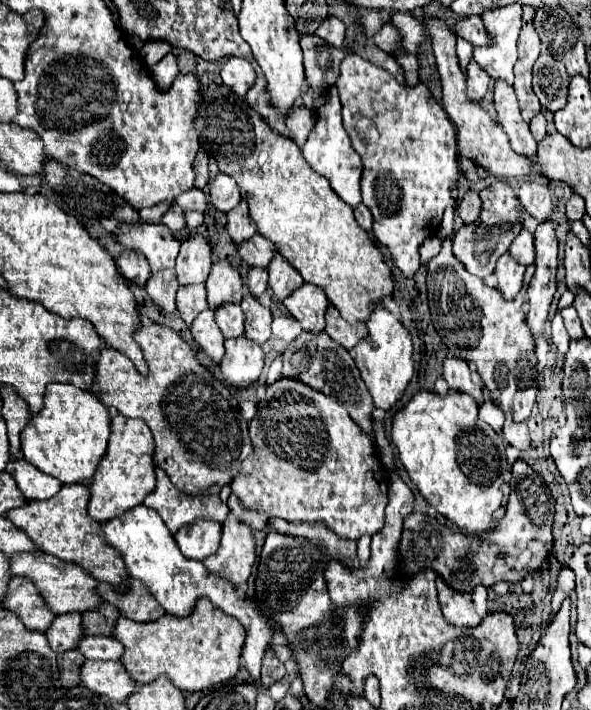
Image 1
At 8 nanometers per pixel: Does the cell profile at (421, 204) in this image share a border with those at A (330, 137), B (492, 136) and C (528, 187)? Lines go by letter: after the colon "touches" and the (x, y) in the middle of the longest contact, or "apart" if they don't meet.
A: touches (350, 142)
B: touches (455, 133)
C: apart

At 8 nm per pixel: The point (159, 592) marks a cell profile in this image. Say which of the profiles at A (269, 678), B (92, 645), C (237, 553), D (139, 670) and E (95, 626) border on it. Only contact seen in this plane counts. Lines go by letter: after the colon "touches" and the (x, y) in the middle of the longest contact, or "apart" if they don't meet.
A: touches (261, 665)
B: apart
C: touches (221, 575)
D: touches (224, 612)
E: apart

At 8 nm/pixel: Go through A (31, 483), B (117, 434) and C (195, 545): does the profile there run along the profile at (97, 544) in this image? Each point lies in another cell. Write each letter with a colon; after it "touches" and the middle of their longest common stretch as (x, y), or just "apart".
A: touches (47, 499)
B: touches (88, 505)
C: apart

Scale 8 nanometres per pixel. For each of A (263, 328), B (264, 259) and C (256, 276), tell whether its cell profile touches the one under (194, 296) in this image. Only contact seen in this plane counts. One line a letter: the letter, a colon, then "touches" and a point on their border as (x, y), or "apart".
A: apart
B: apart
C: apart

